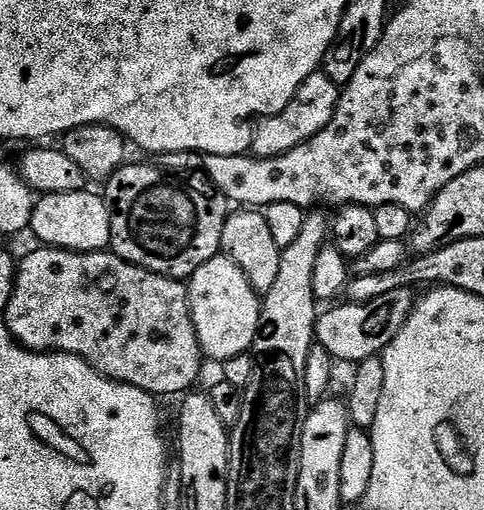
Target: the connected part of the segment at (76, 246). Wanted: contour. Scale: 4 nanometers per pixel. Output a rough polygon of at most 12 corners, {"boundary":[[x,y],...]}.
{"boundary":[[89,188],[44,193],[29,232],[41,244],[100,253],[110,207]]}

